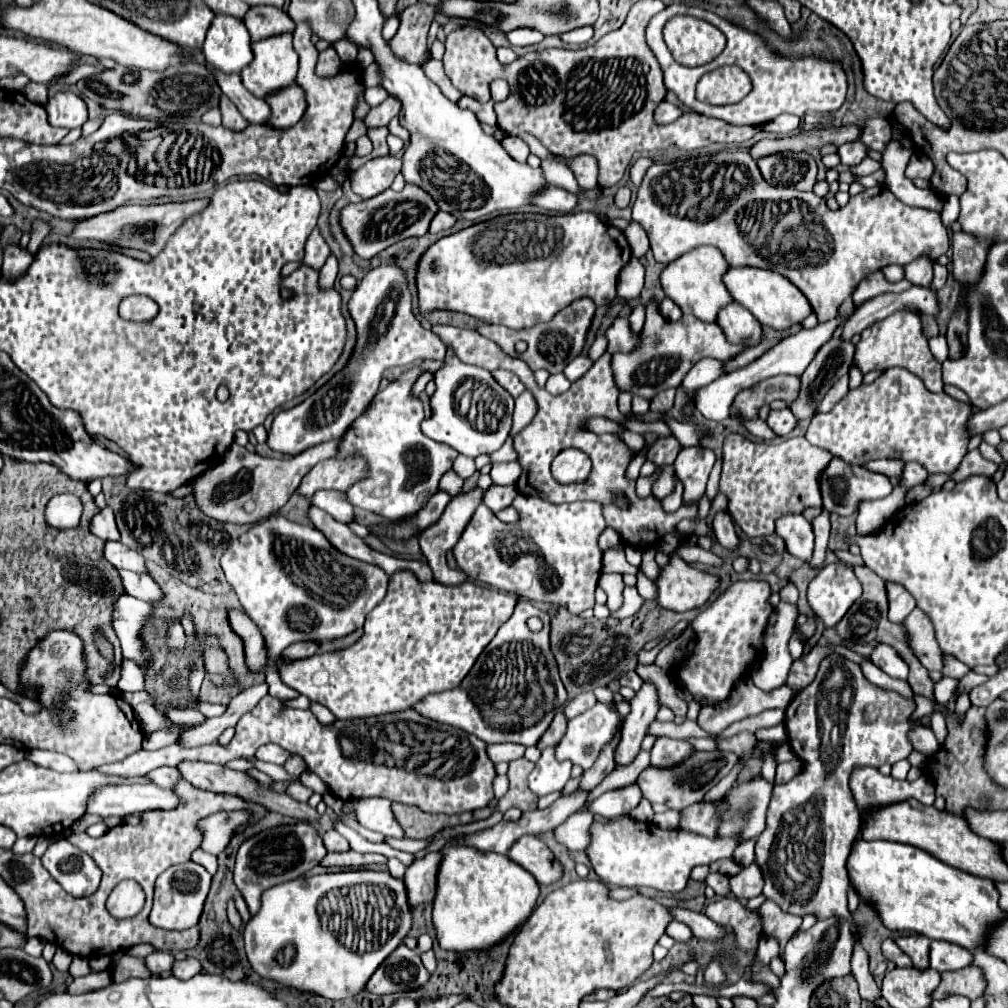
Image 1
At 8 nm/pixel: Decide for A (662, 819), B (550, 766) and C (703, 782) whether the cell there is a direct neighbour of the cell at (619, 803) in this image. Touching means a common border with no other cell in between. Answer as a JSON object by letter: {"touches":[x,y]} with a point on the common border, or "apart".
{"A":"apart","B":"apart","C":{"touches":[640,789]}}

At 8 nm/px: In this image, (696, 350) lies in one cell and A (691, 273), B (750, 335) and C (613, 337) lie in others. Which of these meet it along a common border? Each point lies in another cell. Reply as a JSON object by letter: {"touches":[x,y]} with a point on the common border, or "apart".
{"A":{"touches":[699,318]},"B":{"touches":[726,337]},"C":{"touches":[632,349]}}

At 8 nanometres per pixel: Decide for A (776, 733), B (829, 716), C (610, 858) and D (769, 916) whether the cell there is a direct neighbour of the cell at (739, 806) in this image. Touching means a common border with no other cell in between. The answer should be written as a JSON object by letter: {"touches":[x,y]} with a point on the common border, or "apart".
{"A":"apart","B":{"touches":[766,812]},"C":{"touches":[723,838]},"D":"apart"}

